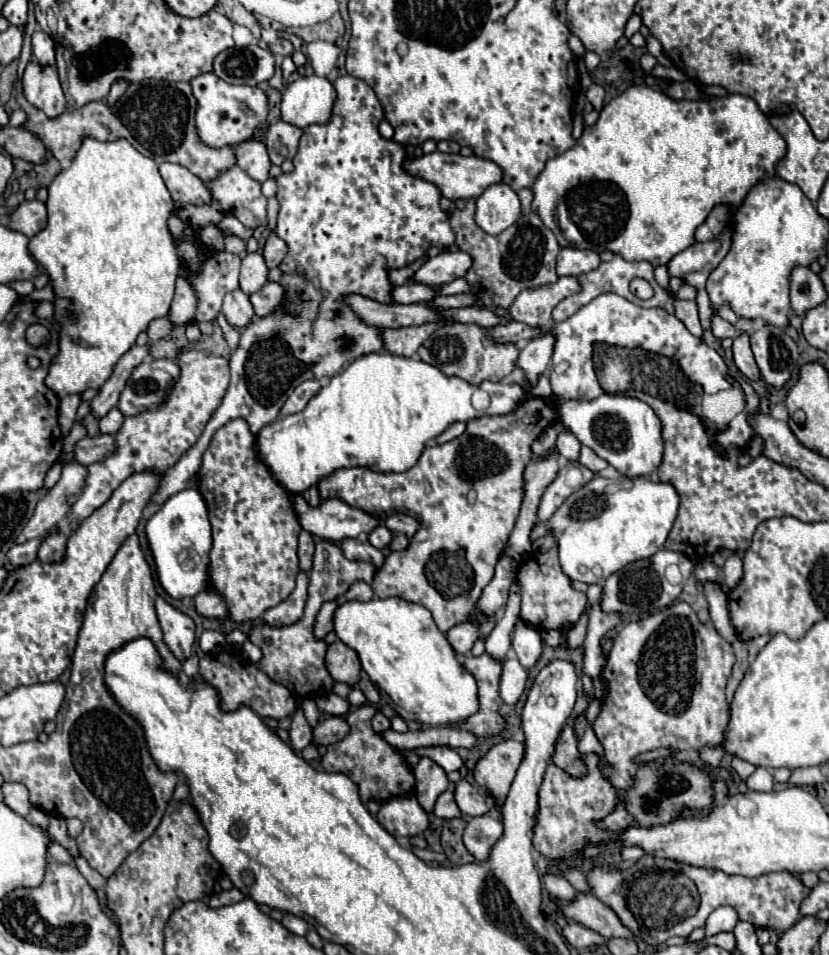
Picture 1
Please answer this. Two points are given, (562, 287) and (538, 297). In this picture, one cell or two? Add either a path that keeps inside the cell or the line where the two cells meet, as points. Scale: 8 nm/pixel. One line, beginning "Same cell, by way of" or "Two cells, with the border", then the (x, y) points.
Same cell, by way of (550, 300)

